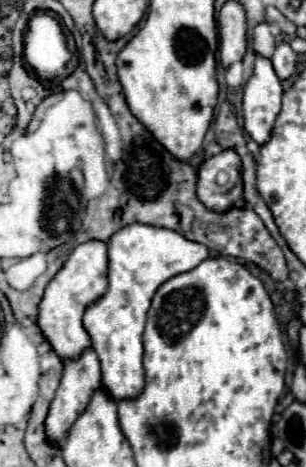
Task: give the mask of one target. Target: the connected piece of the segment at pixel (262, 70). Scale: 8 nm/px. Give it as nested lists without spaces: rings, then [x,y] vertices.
[[[256,54],[254,74],[244,86],[244,128],[258,144],[270,138],[270,128],[280,112],[282,92],[272,60]]]

